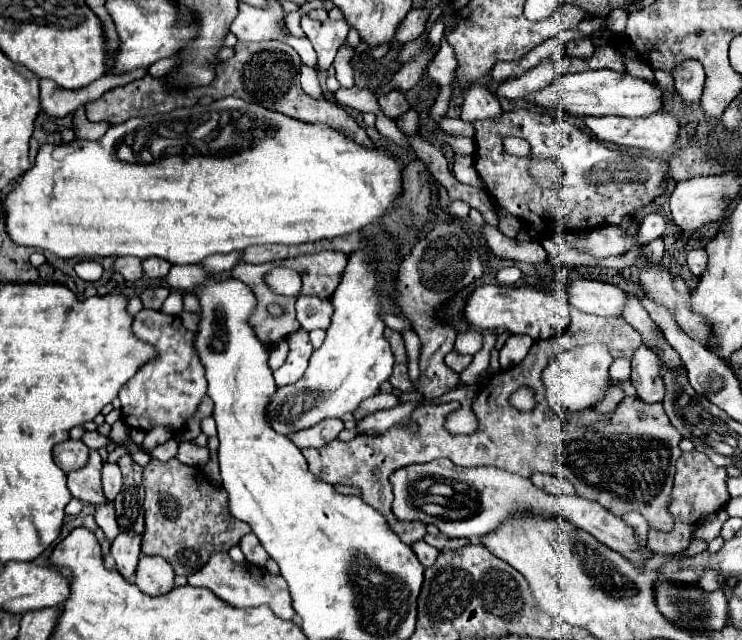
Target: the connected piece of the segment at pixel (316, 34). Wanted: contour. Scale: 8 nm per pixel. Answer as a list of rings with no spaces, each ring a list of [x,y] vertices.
[[[302,16],[302,30],[318,54],[318,66],[326,70],[334,62],[334,56],[344,44],[350,28],[342,20],[318,22],[310,20],[308,16]]]

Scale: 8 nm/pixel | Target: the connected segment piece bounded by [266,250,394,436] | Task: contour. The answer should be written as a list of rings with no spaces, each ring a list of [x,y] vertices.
[[[354,252],[348,256],[348,266],[346,272],[336,288],[336,292],[332,294],[332,304],[334,304],[334,316],[332,316],[332,324],[326,330],[326,340],[324,344],[312,352],[310,356],[310,364],[304,372],[304,376],[296,382],[296,384],[288,384],[276,390],[276,394],[270,398],[270,404],[266,406],[266,414],[270,420],[270,426],[276,432],[282,432],[284,436],[290,436],[292,432],[298,430],[306,430],[326,418],[342,418],[344,414],[352,414],[358,404],[374,394],[378,394],[378,388],[382,382],[388,380],[388,376],[392,374],[392,366],[394,366],[394,356],[390,350],[390,344],[384,338],[384,322],[378,316],[380,304],[378,304],[378,288],[376,288],[376,274],[372,272],[374,264],[368,262],[368,252]]]

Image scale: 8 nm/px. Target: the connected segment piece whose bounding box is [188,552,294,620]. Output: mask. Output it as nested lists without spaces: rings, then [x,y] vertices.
[[[214,552],[214,556],[210,556],[210,560],[202,566],[202,570],[198,570],[194,576],[188,576],[188,584],[190,586],[206,586],[210,588],[218,598],[222,598],[224,602],[236,606],[236,608],[254,608],[260,604],[266,604],[272,608],[272,612],[284,620],[292,620],[294,610],[292,610],[292,600],[290,600],[290,592],[286,588],[286,580],[278,574],[270,574],[266,568],[258,568],[248,566],[248,564],[236,564],[228,552]]]

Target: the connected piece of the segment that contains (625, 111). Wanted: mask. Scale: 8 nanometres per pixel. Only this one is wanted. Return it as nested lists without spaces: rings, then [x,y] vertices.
[[[596,70],[596,72],[578,72],[564,74],[554,84],[532,92],[524,98],[530,104],[538,106],[564,106],[574,116],[626,116],[626,118],[642,118],[650,116],[664,108],[664,92],[658,84],[648,80],[612,72],[612,70]]]

